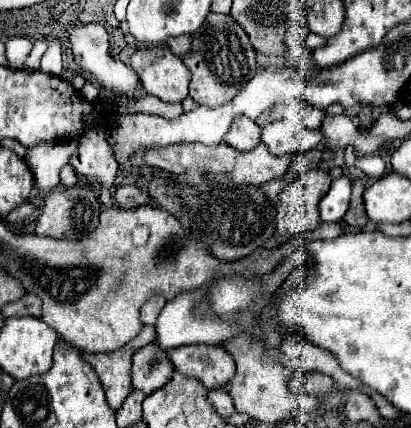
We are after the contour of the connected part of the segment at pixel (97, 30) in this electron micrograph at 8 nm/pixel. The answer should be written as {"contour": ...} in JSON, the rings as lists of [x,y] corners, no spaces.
{"contour":[[[68,24],[64,26],[66,34],[68,34],[68,40],[72,44],[72,50],[74,50],[74,56],[78,58],[78,66],[84,70],[84,72],[90,72],[92,78],[100,80],[100,84],[112,92],[118,92],[118,94],[124,94],[124,96],[136,96],[138,92],[138,76],[132,68],[128,68],[126,64],[122,62],[116,62],[112,56],[110,56],[110,50],[108,50],[108,32],[102,24]]]}

